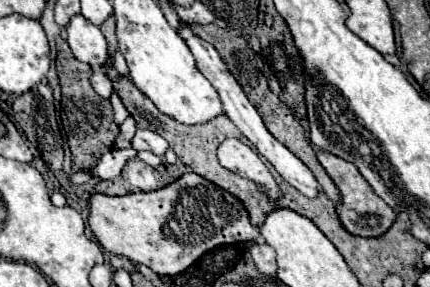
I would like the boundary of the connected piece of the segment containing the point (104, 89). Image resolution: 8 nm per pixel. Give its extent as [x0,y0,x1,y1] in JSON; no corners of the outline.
[91,71,113,99]

